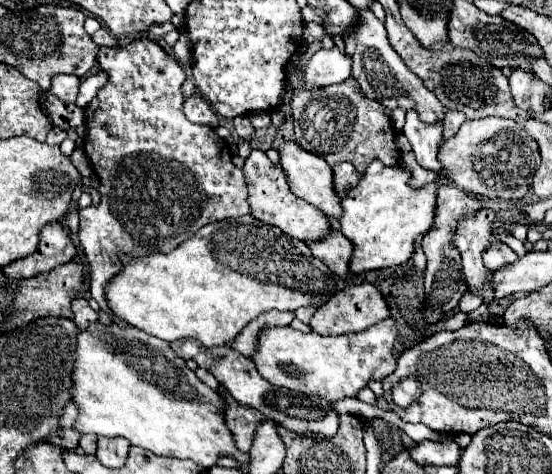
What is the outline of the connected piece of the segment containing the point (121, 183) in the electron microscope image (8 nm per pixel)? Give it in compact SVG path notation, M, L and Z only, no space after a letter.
M148 38L132 40L120 48L102 46L98 54L98 68L108 72L108 82L86 106L88 134L84 138L84 152L98 176L100 204L80 210L78 238L88 262L92 298L116 324L126 326L126 322L114 318L104 298L104 286L122 268L118 262L120 252L132 256L170 252L184 240L192 238L204 224L250 214L250 206L244 174L232 164L232 154L228 154L230 146L214 128L194 124L182 112L182 84L186 80L182 64Z

